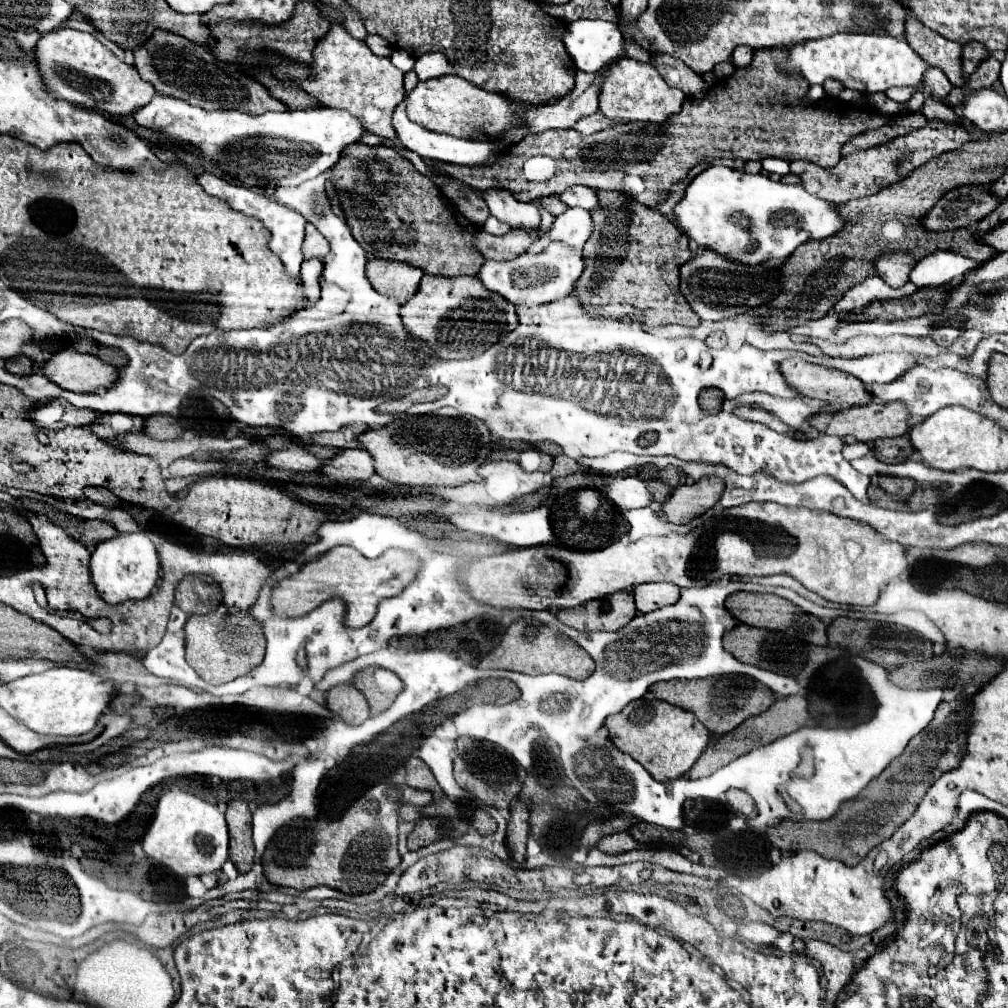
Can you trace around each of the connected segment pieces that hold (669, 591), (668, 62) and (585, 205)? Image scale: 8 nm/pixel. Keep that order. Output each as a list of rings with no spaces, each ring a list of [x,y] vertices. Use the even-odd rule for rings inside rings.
[[[646,583],[634,589],[636,607],[640,613],[650,613],[654,609],[674,605],[680,599],[680,587],[672,583]]]
[[[654,55],[652,65],[658,67],[658,73],[664,77],[664,81],[672,87],[682,89],[686,95],[702,97],[702,91],[706,89],[702,77],[694,73],[690,67],[686,67],[684,61],[672,57],[672,55]]]
[[[582,185],[568,187],[564,193],[558,195],[558,199],[562,199],[568,207],[582,207],[582,209],[596,209],[598,207],[596,191],[590,187],[582,187]]]

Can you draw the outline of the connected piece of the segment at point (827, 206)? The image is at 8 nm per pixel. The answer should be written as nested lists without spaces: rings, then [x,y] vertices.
[[[708,167],[700,173],[686,189],[684,199],[676,205],[676,223],[688,235],[688,239],[696,241],[698,247],[710,247],[722,255],[738,263],[758,265],[768,259],[788,257],[806,241],[812,239],[826,239],[844,229],[844,217],[840,217],[834,203],[818,199],[810,195],[802,185],[784,185],[780,181],[772,181],[766,175],[748,175],[728,167]]]

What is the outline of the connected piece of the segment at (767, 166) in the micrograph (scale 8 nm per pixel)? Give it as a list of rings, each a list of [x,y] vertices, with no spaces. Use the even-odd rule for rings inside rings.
[[[772,157],[772,159],[764,159],[764,161],[762,161],[762,169],[768,171],[768,173],[788,175],[788,173],[790,173],[790,164],[788,161],[784,161],[784,159],[776,159],[776,157]]]

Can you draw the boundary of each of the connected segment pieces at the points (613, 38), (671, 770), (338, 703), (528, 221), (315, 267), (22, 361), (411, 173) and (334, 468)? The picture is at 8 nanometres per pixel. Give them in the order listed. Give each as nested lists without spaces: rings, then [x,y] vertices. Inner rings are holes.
[[[572,21],[564,33],[564,45],[574,65],[590,73],[600,71],[606,63],[614,61],[614,57],[620,57],[620,51],[616,51],[620,43],[618,25],[610,21]]]
[[[650,695],[632,701],[620,713],[610,715],[606,719],[606,727],[614,745],[644,765],[658,781],[670,781],[686,775],[710,741],[710,731],[694,713],[678,709],[666,701],[658,701]]]
[[[352,683],[332,687],[328,691],[326,703],[336,715],[340,715],[350,725],[360,725],[370,715],[366,697]]]
[[[490,189],[482,197],[488,203],[490,213],[508,223],[512,229],[536,229],[540,225],[540,211],[536,203],[516,201],[508,191],[502,189]]]
[[[318,257],[304,261],[302,269],[300,269],[300,277],[302,277],[304,289],[306,289],[306,297],[312,303],[316,303],[320,299],[320,275],[322,275],[322,271],[324,271],[324,261]]]
[[[20,355],[16,359],[6,361],[6,369],[12,373],[18,373],[18,375],[28,375],[28,373],[32,373],[32,361],[28,357]]]
[[[354,143],[346,147],[328,175],[338,193],[346,225],[370,257],[404,261],[430,275],[478,275],[482,263],[486,261],[474,247],[478,227],[474,223],[468,227],[468,219],[460,215],[444,195],[440,201],[440,189],[436,183],[430,177],[420,175],[394,147]],[[376,159],[388,167],[392,177],[390,183],[370,183],[368,163]]]
[[[344,449],[334,459],[324,461],[322,473],[334,481],[368,481],[374,471],[374,457],[366,449]]]

